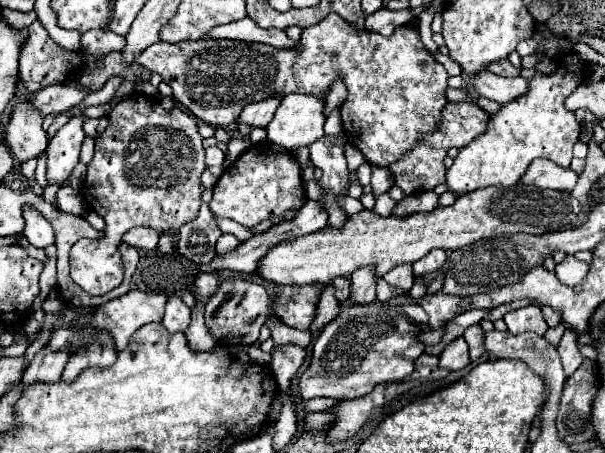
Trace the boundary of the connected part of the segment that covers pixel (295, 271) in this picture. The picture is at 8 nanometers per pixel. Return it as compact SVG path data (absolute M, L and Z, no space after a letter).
M526 184L512 188L482 188L470 194L458 196L452 206L440 206L432 212L418 212L412 216L378 216L376 212L364 210L352 214L342 230L322 228L314 234L286 240L272 248L260 262L258 272L268 282L278 284L314 284L330 282L338 276L350 276L356 268L376 266L378 276L384 276L392 266L402 262L416 262L430 250L458 250L466 244L482 238L500 234L514 234L522 230L544 230L552 232L564 224L570 224L580 212L580 202L558 190L540 190Z

